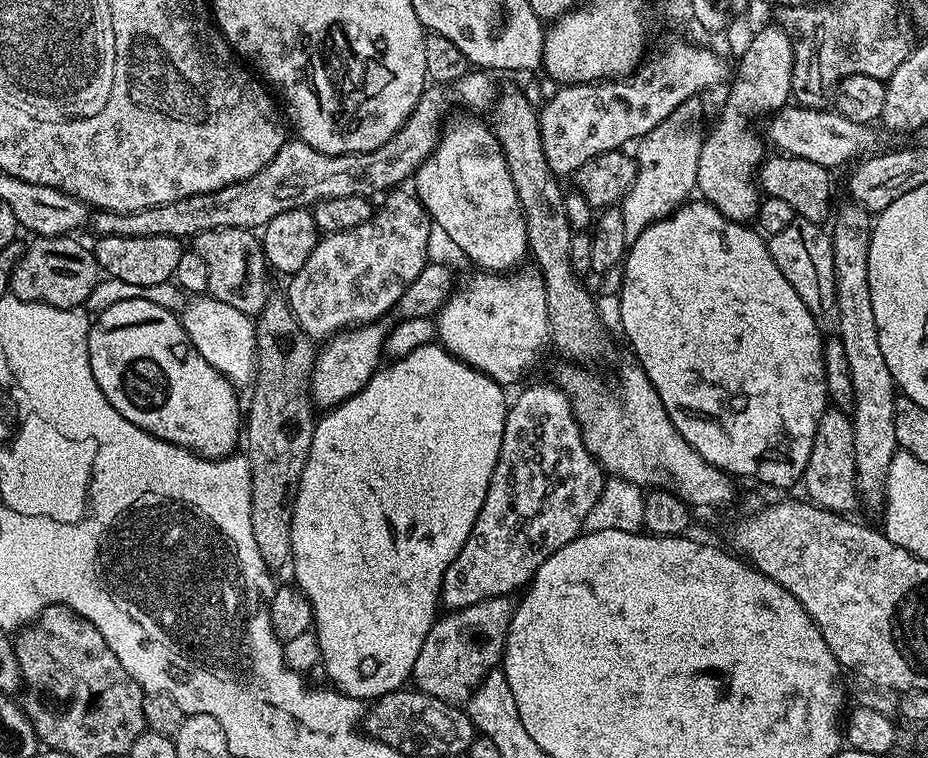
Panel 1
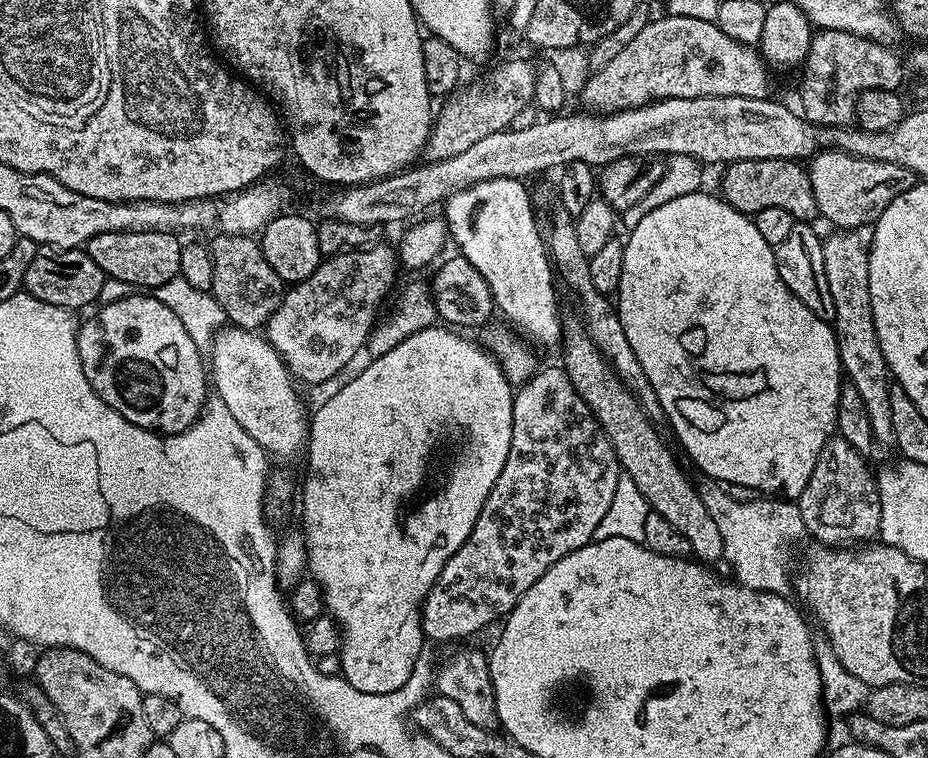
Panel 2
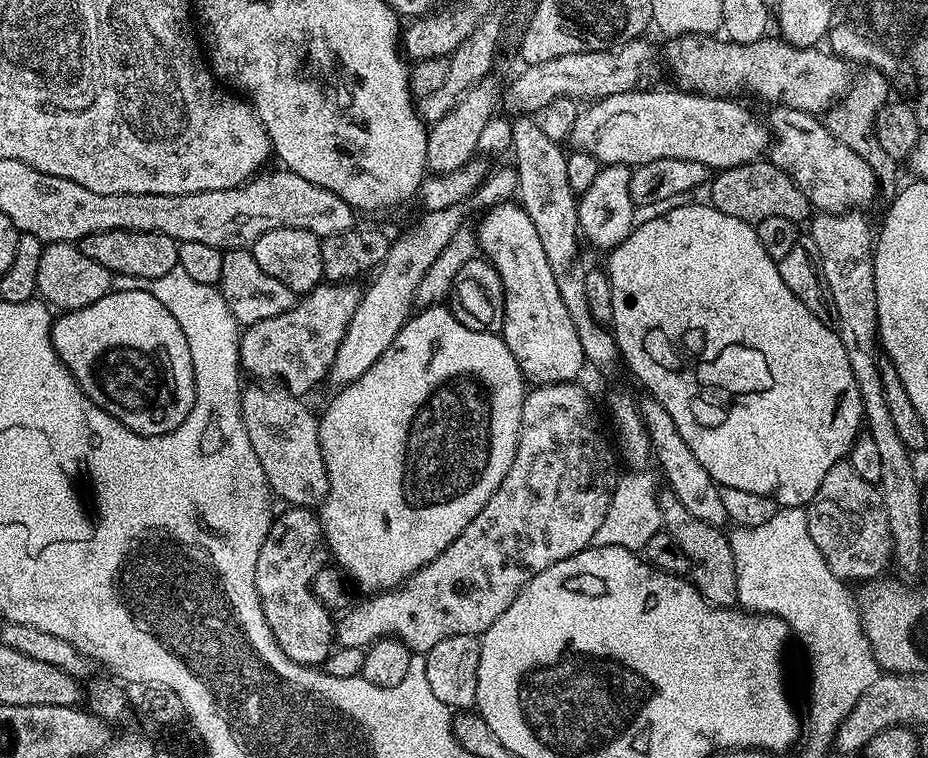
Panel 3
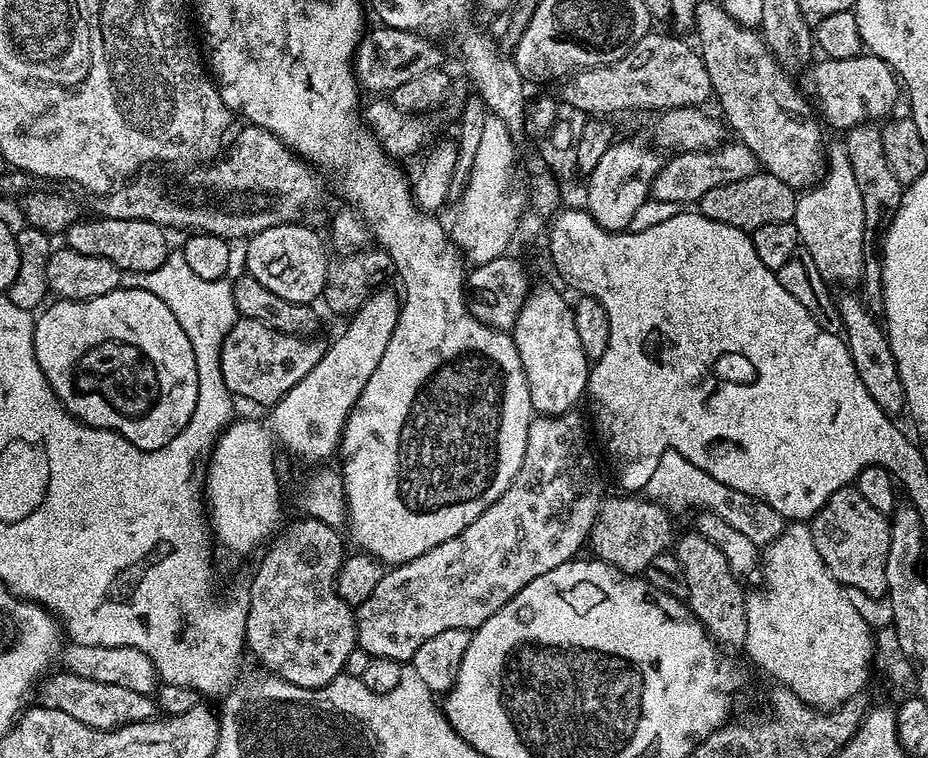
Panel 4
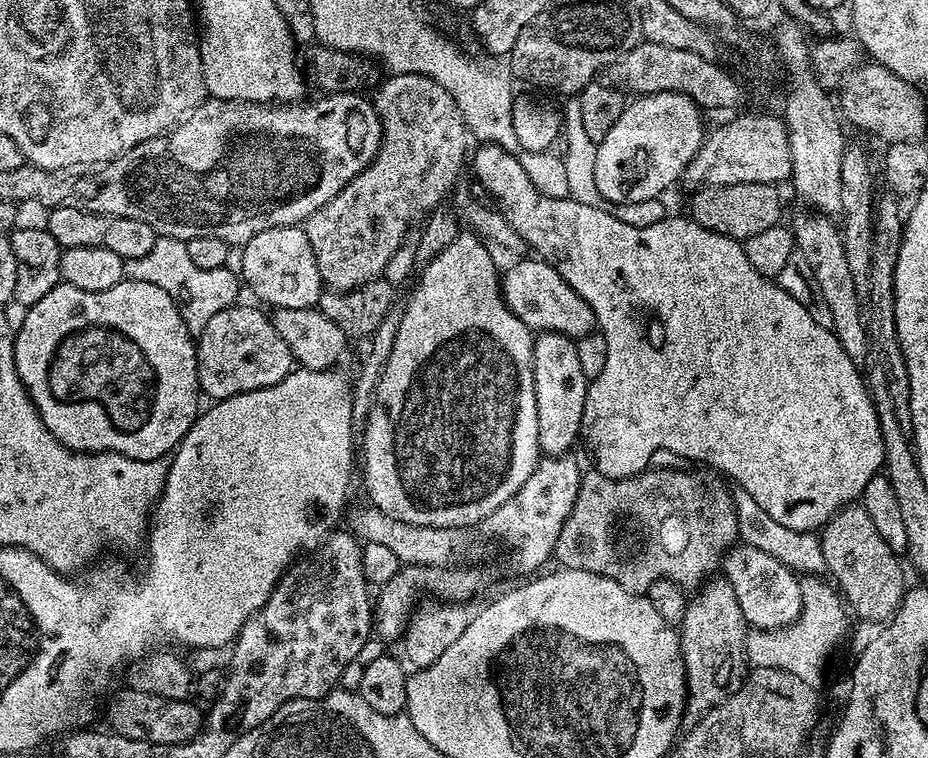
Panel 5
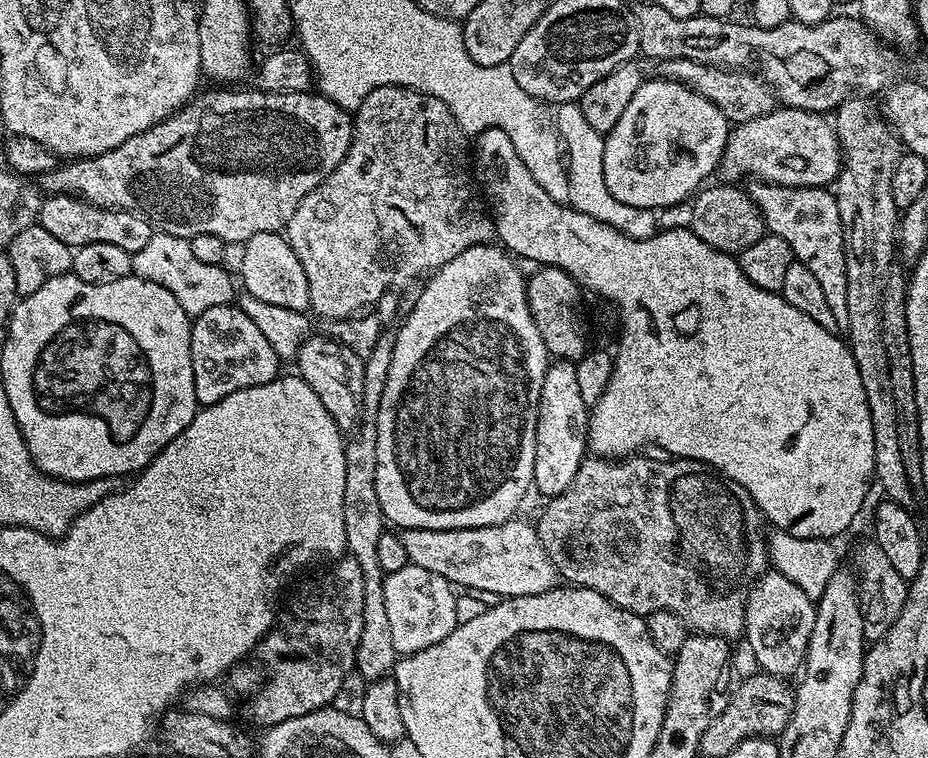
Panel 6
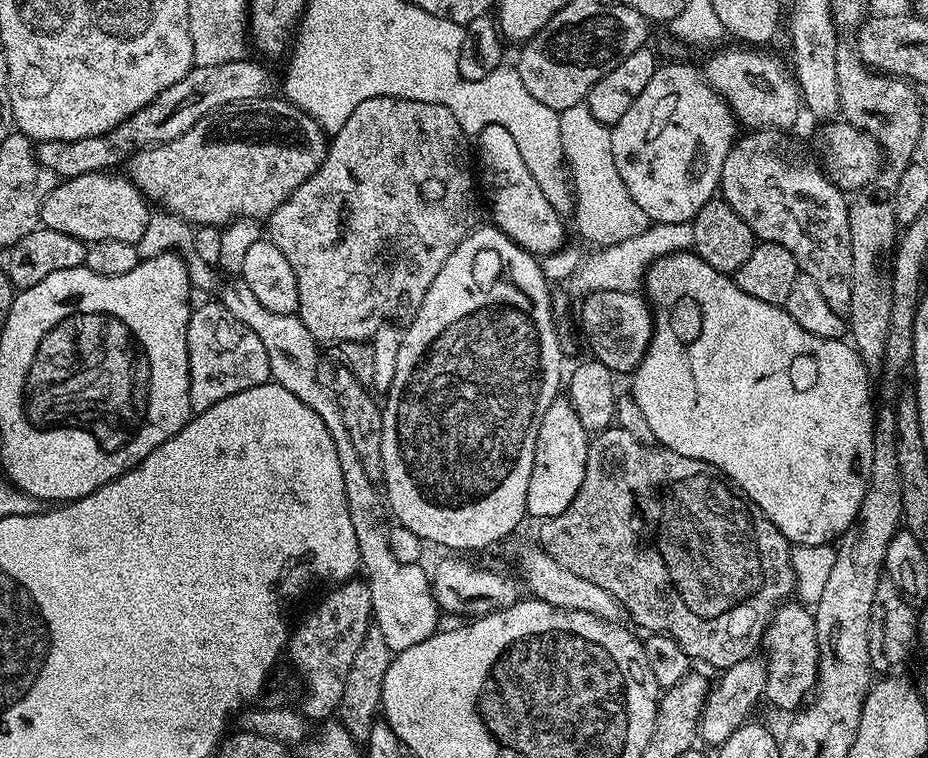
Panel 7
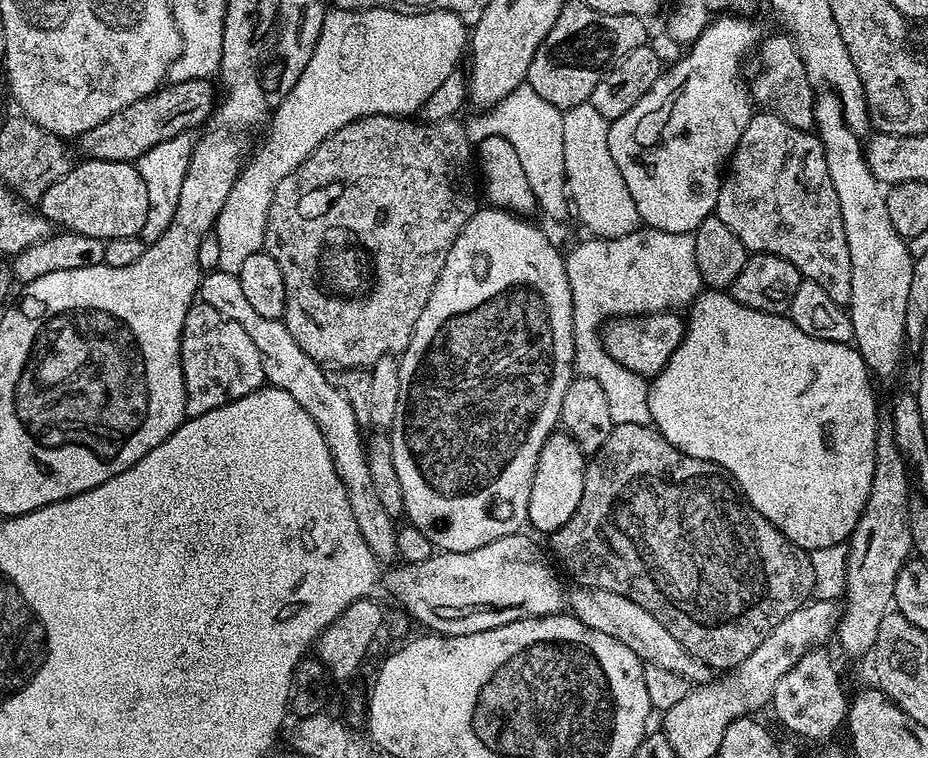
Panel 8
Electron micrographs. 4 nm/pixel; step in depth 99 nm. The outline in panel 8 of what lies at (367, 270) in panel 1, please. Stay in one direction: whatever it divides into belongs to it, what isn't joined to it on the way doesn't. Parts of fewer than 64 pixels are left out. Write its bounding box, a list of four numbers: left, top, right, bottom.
[180,303,265,417]

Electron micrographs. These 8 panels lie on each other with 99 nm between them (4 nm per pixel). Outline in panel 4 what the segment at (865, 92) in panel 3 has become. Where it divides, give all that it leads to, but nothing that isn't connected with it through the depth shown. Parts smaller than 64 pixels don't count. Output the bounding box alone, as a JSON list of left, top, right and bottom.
[842,123,905,314]

